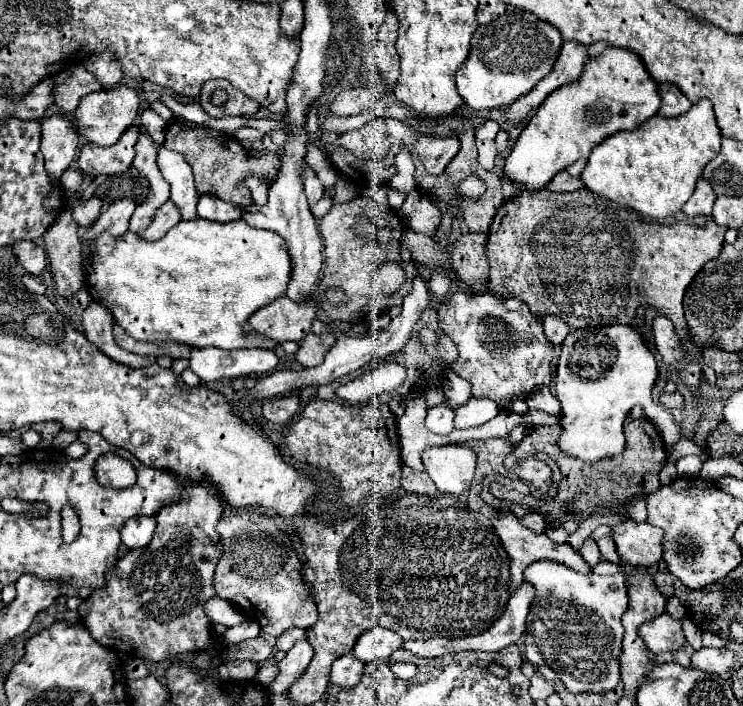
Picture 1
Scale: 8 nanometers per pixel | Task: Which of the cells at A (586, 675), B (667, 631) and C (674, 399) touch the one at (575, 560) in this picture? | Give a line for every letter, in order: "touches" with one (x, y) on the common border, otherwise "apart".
A: touches (559, 563)
B: apart
C: apart

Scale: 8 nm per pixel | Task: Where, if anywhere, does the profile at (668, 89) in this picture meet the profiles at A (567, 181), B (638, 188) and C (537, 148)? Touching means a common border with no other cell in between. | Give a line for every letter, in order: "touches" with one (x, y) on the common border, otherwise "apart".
A: apart
B: touches (676, 115)
C: touches (660, 97)

